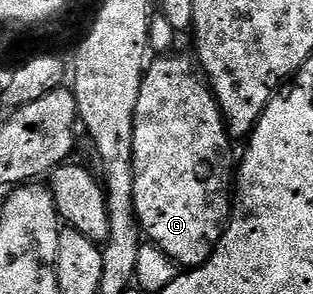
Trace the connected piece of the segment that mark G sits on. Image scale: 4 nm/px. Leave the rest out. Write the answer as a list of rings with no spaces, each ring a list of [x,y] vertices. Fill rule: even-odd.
[[[162,54],[157,57],[158,60],[149,65],[146,71],[142,74],[142,85],[140,86],[140,98],[136,98],[136,114],[134,115],[134,215],[138,217],[138,225],[142,227],[145,239],[151,244],[155,244],[160,250],[164,250],[164,254],[168,254],[168,258],[172,258],[174,263],[181,266],[183,269],[189,270],[198,268],[206,259],[216,250],[216,246],[221,242],[222,236],[226,233],[226,226],[230,222],[230,213],[232,211],[232,185],[236,180],[236,156],[230,153],[230,143],[232,137],[226,130],[226,122],[222,118],[222,112],[218,108],[218,100],[214,97],[213,92],[210,90],[209,84],[205,79],[196,71],[196,64],[193,59],[190,60],[186,56],[178,56],[179,54]]]

